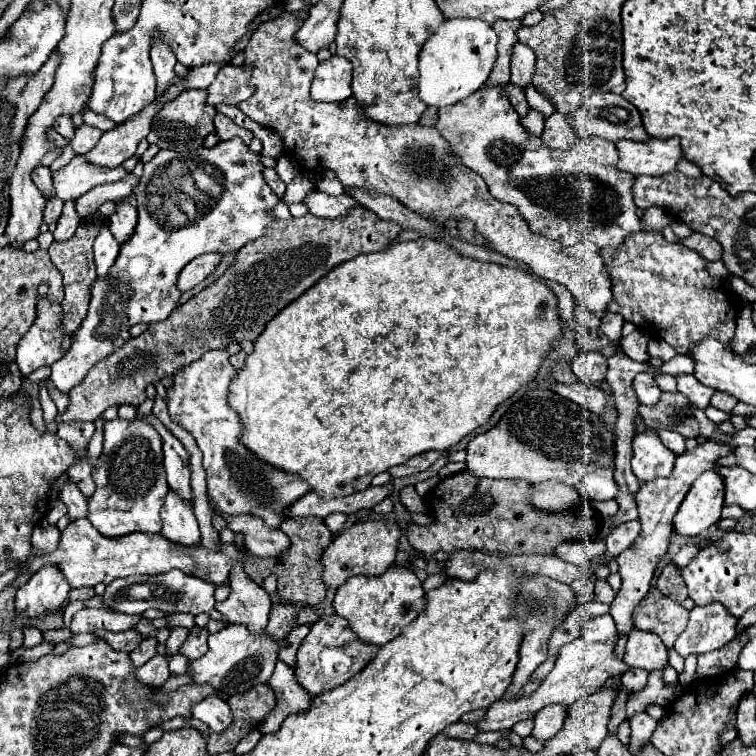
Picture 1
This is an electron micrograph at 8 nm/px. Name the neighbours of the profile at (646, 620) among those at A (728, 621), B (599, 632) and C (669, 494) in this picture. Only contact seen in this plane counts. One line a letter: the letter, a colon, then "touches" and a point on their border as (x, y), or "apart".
A: touches (682, 630)
B: apart
C: touches (635, 609)

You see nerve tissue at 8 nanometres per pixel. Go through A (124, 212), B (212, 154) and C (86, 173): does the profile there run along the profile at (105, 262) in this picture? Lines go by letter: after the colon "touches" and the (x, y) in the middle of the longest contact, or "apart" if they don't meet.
A: touches (112, 233)
B: touches (112, 264)
C: apart

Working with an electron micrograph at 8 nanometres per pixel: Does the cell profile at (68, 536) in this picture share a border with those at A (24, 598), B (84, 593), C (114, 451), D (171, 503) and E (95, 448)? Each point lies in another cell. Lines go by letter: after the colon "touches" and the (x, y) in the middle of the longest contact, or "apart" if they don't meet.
A: touches (56, 569)
B: touches (82, 586)
C: touches (118, 536)
D: touches (177, 544)
E: apart

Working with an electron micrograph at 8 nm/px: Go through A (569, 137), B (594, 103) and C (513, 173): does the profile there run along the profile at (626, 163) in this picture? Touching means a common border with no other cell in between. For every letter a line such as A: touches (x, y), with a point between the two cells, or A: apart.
A: apart
B: touches (632, 140)
C: touches (618, 162)

